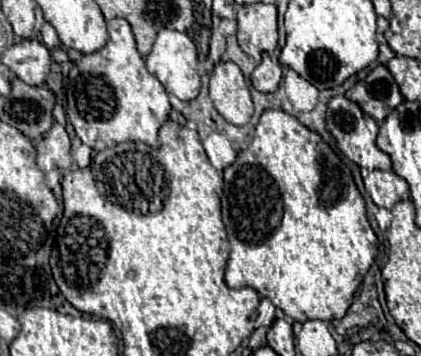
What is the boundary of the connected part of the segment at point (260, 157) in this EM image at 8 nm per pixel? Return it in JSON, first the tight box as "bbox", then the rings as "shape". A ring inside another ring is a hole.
{"bbox":[223,108,379,322],"shape":[[[271,108],[271,110],[265,110],[261,114],[259,124],[257,124],[255,134],[253,134],[253,142],[245,150],[241,150],[237,154],[237,160],[231,166],[227,166],[223,172],[225,172],[225,196],[229,200],[229,218],[225,220],[227,222],[225,228],[229,234],[229,244],[231,244],[231,254],[229,254],[225,268],[227,286],[231,286],[231,288],[239,288],[239,286],[255,288],[259,292],[259,296],[269,298],[277,308],[281,308],[285,312],[285,316],[289,316],[291,320],[297,320],[297,322],[307,322],[313,318],[325,320],[325,322],[343,318],[347,308],[353,302],[355,290],[359,288],[367,270],[371,268],[371,264],[377,256],[377,246],[379,246],[379,240],[377,240],[377,236],[375,236],[375,232],[369,226],[367,216],[365,216],[365,200],[359,194],[359,190],[353,182],[351,170],[345,166],[345,162],[335,154],[335,150],[327,142],[323,142],[323,138],[317,132],[303,126],[295,116],[291,116],[283,110]]]}

